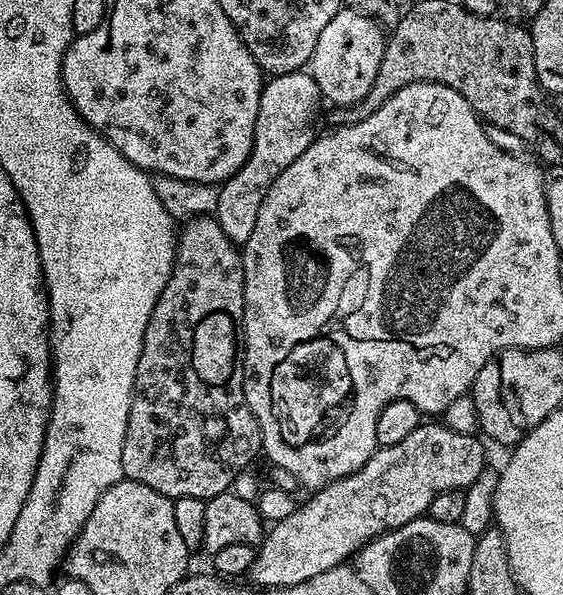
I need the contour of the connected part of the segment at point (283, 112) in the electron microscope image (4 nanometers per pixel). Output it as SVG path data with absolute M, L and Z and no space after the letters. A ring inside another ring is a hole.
M303 69L288 71L272 76L269 81L261 87L251 156L234 176L221 184L216 195L214 219L222 226L226 236L238 246L249 240L259 207L274 179L308 149L316 137L314 128L322 97L311 73Z

